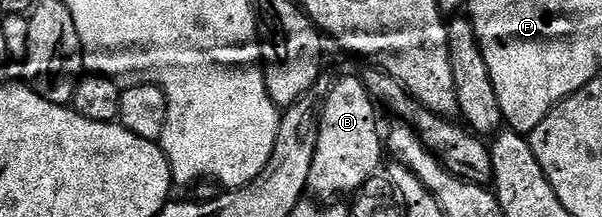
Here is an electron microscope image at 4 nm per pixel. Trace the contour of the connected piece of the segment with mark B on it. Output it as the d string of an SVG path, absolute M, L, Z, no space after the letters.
M356 76L356 78L336 78L332 83L330 92L326 96L324 101L324 107L320 113L320 127L318 128L318 148L314 148L314 164L310 164L310 176L308 177L308 190L311 191L317 199L320 200L336 200L339 194L352 194L355 195L369 180L371 180L376 173L381 169L382 163L385 161L383 158L386 158L386 146L382 141L382 130L380 134L380 122L376 119L376 110L378 111L377 103L372 101L370 92L366 88L363 77Z

